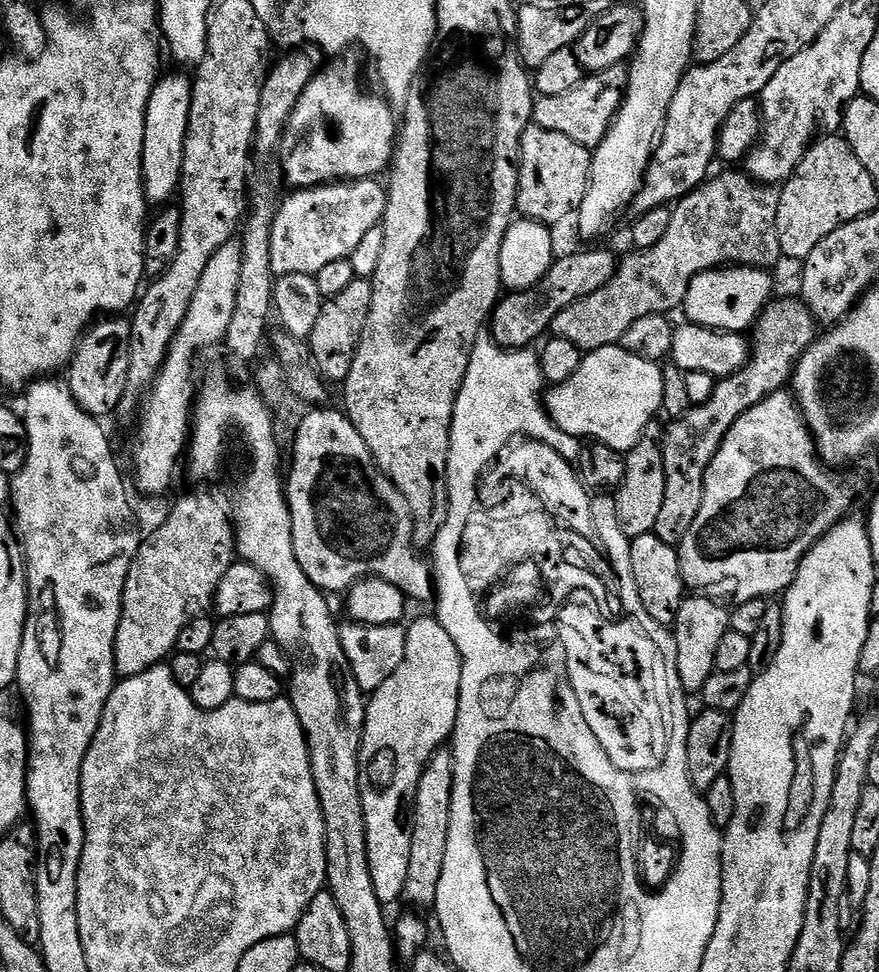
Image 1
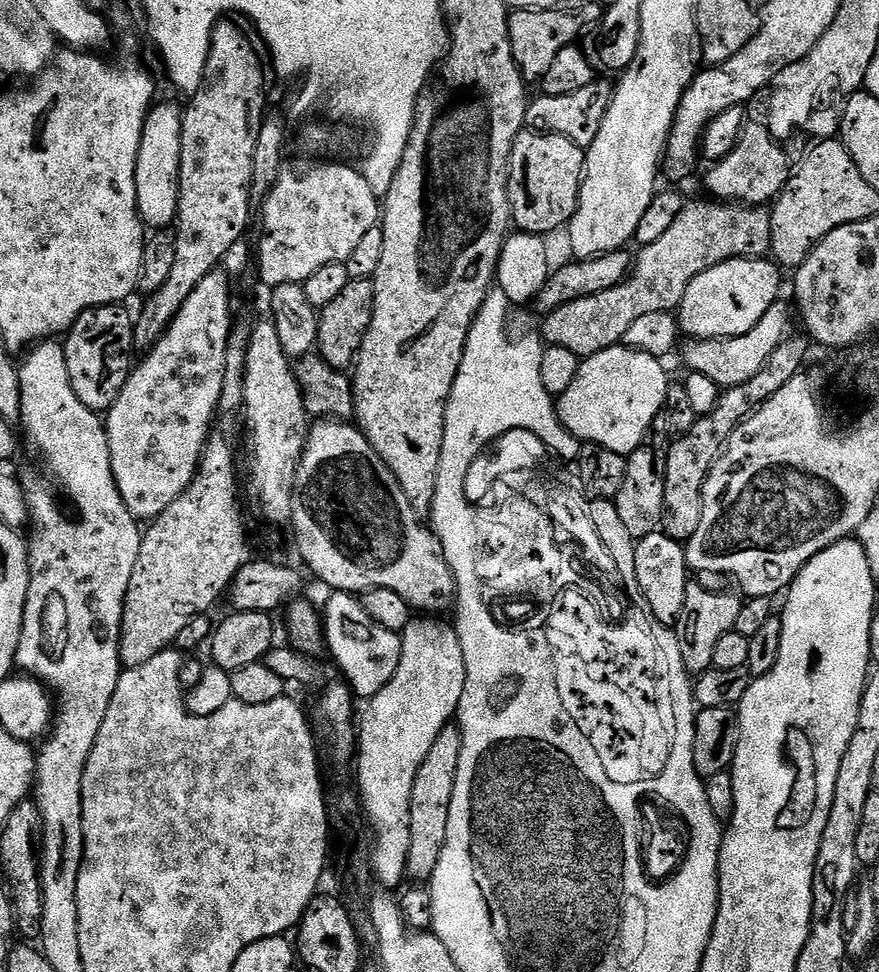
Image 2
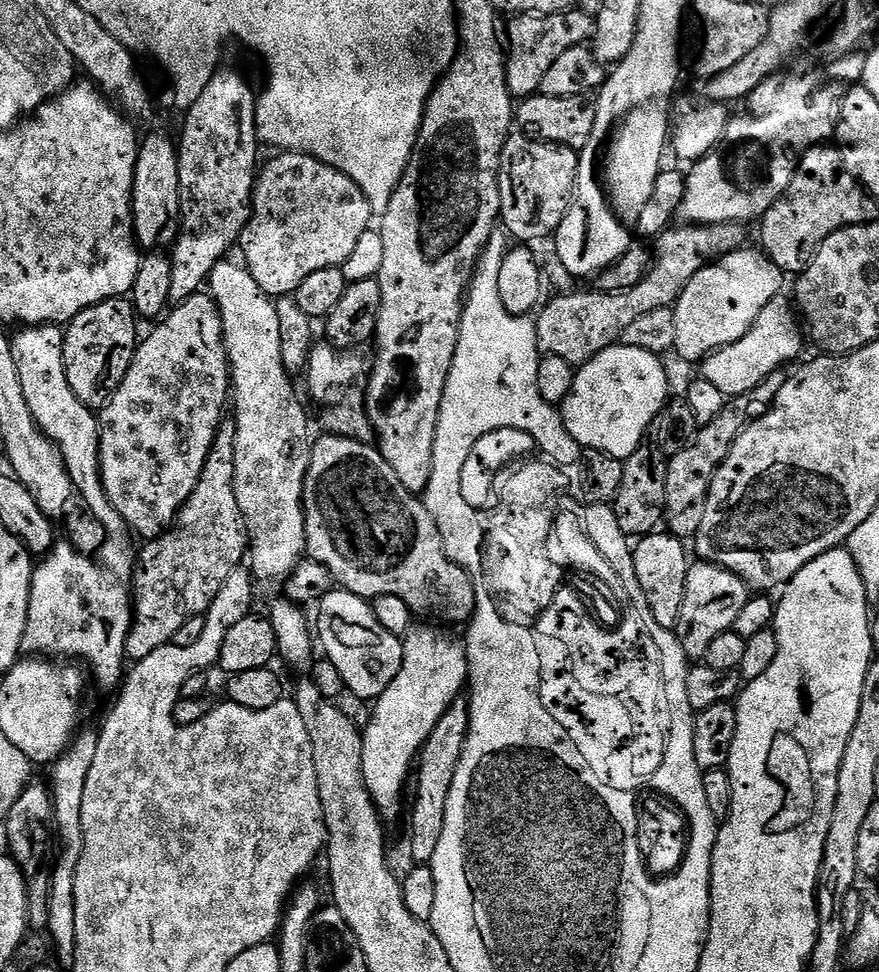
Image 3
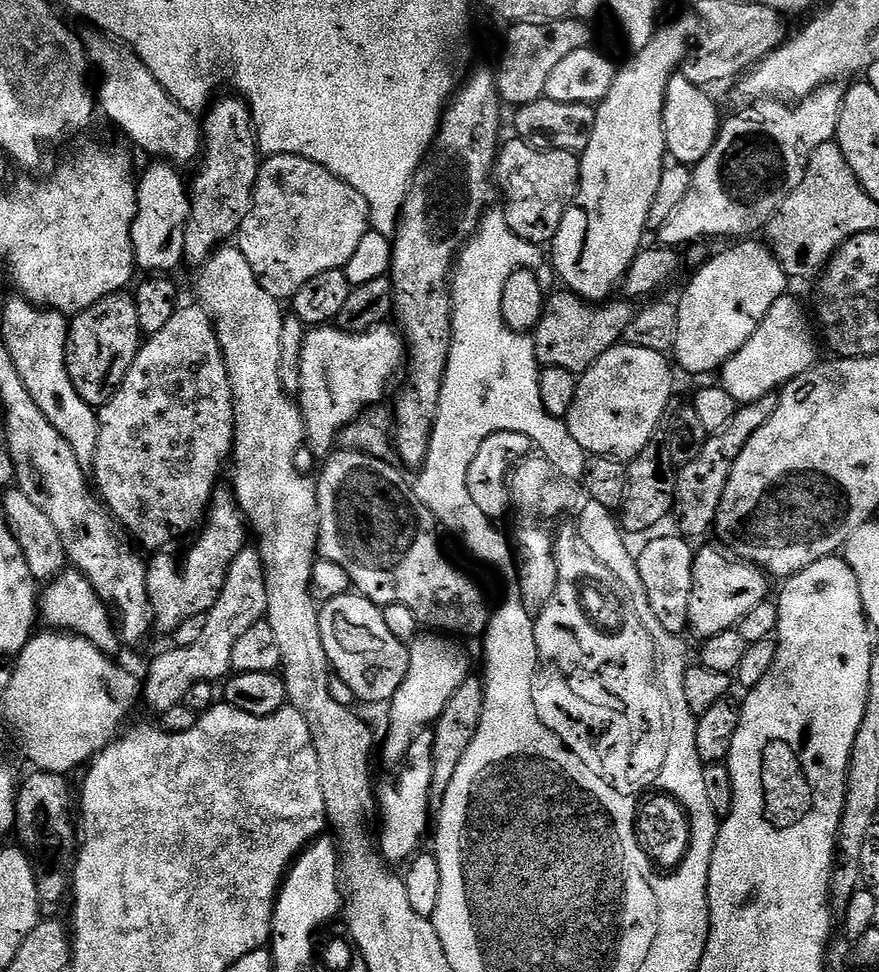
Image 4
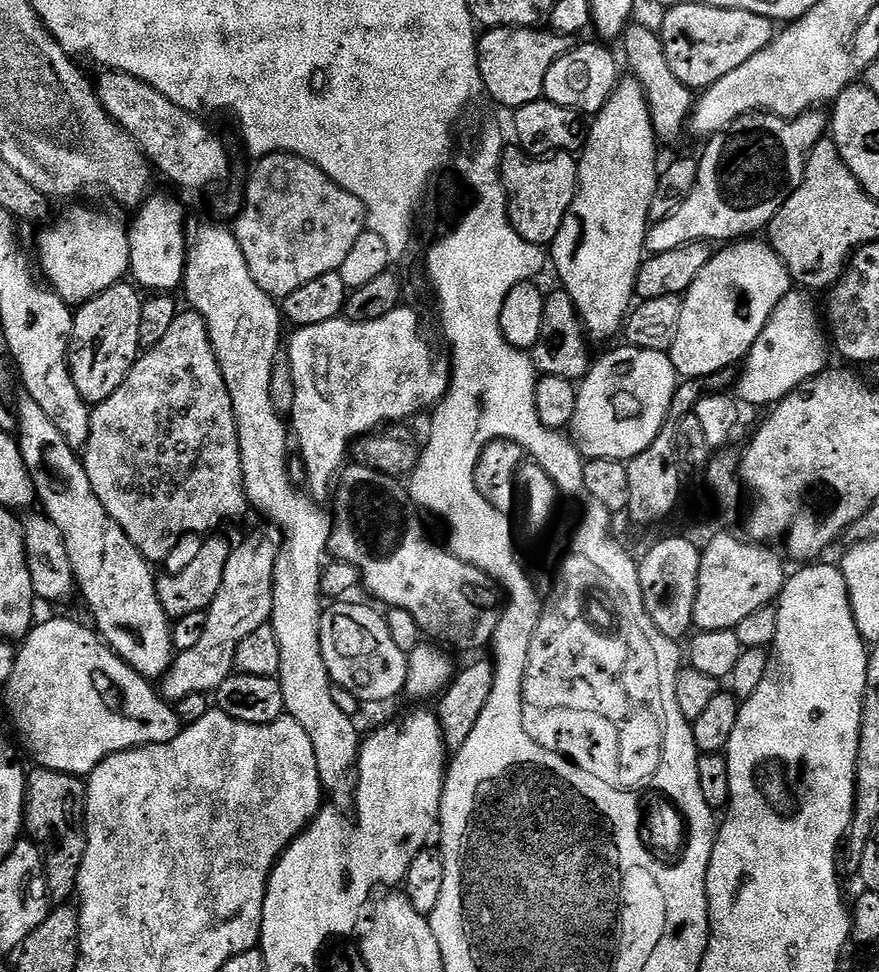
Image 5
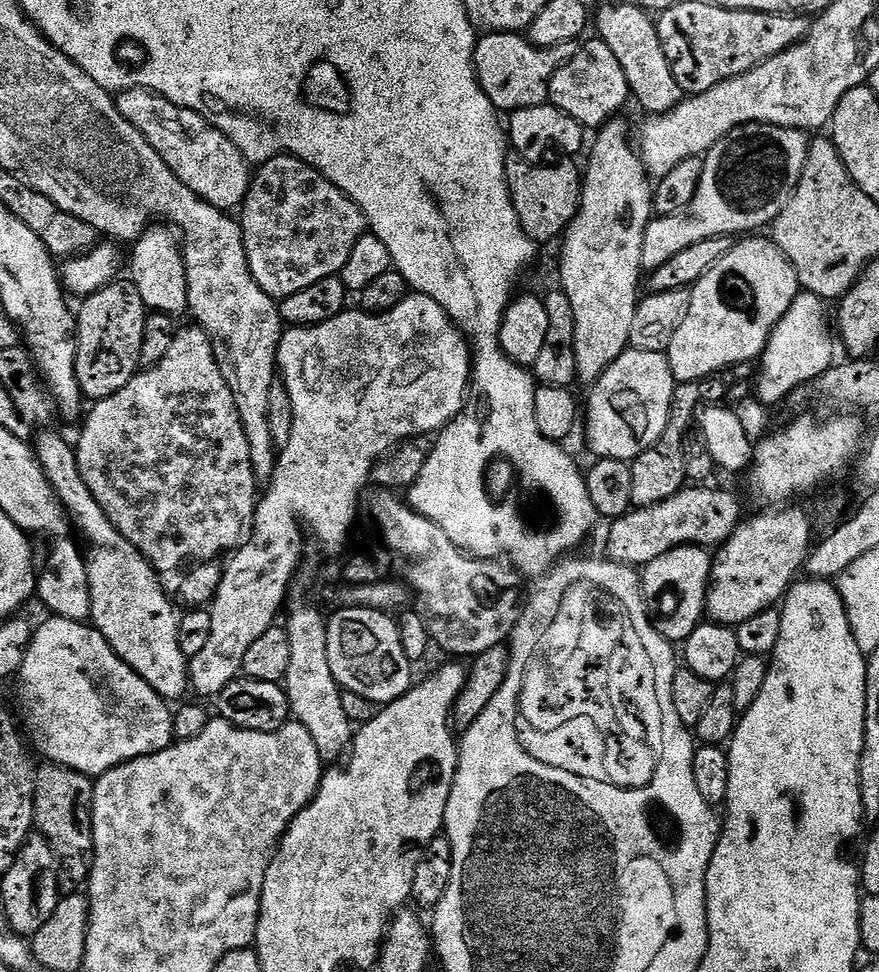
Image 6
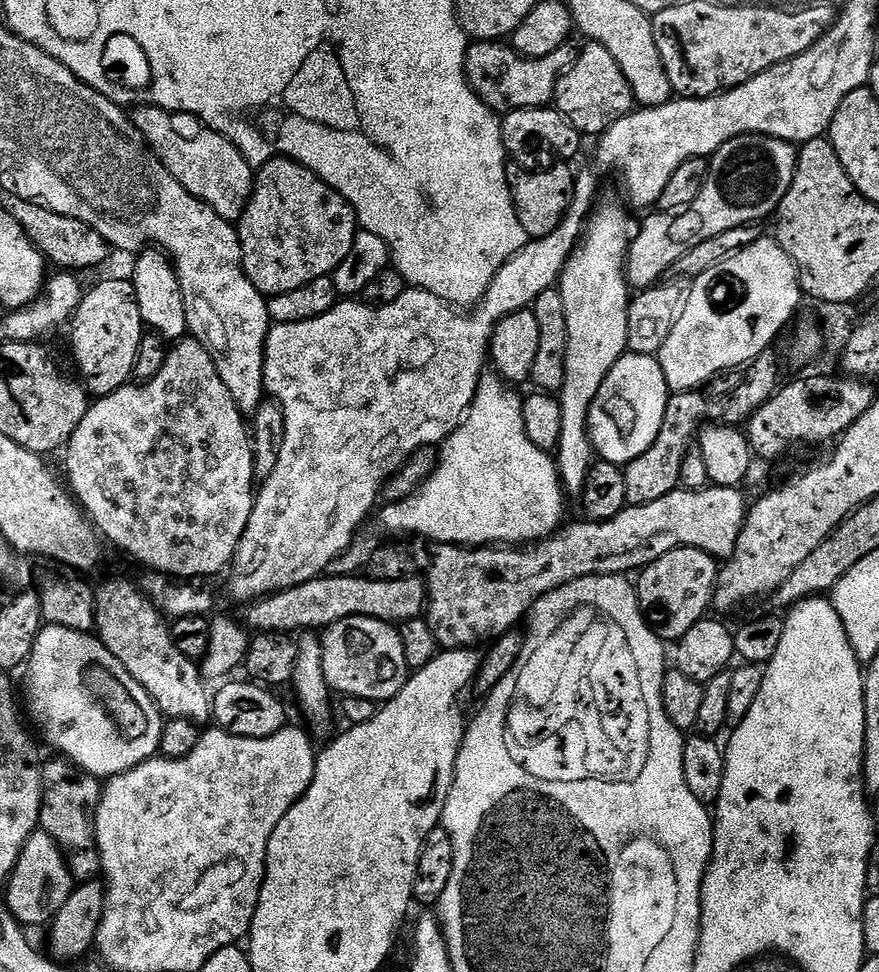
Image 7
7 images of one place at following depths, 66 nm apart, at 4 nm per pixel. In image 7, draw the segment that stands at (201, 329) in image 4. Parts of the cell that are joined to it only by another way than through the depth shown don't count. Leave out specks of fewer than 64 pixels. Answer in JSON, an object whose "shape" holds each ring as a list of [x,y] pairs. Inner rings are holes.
{"shape":[[[191,338],[173,343],[162,370],[158,370],[154,378],[140,383],[129,382],[124,387],[114,390],[114,394],[99,397],[95,402],[89,403],[86,418],[82,418],[78,430],[74,430],[74,434],[68,439],[67,452],[68,457],[64,460],[64,468],[68,471],[67,487],[79,500],[80,507],[88,513],[89,520],[96,525],[97,532],[105,541],[113,540],[122,551],[129,552],[138,563],[145,564],[146,567],[153,568],[156,574],[163,574],[168,578],[212,576],[215,572],[223,573],[231,565],[250,522],[254,503],[252,484],[257,483],[257,478],[252,457],[252,437],[245,413],[241,412],[234,398],[230,398],[230,390],[226,390],[226,382],[222,382],[206,346]]]}

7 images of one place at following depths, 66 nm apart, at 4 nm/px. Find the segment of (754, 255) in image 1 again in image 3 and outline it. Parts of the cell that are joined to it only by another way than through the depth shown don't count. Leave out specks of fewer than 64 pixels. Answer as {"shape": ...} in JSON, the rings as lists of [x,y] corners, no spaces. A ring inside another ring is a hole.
{"shape":[[[681,223],[673,226],[655,241],[652,267],[630,290],[621,292],[568,292],[545,303],[535,317],[536,337],[541,353],[545,356],[566,358],[573,366],[590,362],[608,347],[619,345],[626,330],[638,318],[653,310],[672,308],[676,299],[690,286],[690,278],[722,256],[738,252],[749,243],[743,223],[696,224]]]}

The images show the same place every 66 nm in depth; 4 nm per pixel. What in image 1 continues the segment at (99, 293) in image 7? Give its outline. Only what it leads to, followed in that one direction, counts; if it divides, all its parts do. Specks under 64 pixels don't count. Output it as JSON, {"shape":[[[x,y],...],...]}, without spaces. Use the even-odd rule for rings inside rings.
{"shape":[[[100,318],[80,337],[72,362],[66,369],[66,383],[74,402],[78,402],[86,414],[105,418],[119,409],[126,390],[126,378],[130,374],[131,329],[127,319]]]}

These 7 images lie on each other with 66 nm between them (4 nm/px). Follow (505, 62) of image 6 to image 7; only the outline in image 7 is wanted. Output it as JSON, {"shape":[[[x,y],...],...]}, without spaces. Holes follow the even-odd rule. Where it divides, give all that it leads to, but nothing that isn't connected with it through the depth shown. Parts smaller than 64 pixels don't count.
{"shape":[[[476,42],[469,47],[468,56],[464,59],[464,69],[468,75],[468,85],[480,95],[482,102],[486,102],[488,107],[500,114],[507,114],[518,110],[519,108],[546,108],[555,101],[556,87],[562,78],[562,74],[566,74],[566,70],[570,70],[570,66],[574,66],[576,61],[577,45],[569,42],[561,46],[558,50],[554,50],[554,54],[546,54],[546,58],[526,58],[518,55],[507,43],[504,42]]]}

